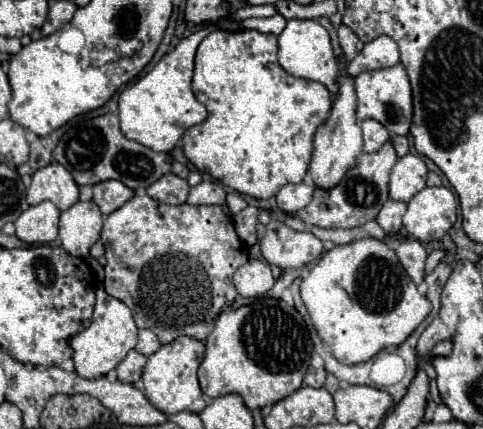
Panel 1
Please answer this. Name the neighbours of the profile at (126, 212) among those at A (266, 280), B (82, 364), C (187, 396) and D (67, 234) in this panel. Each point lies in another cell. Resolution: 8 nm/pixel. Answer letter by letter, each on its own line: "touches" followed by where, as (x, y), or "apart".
A: touches (234, 274)
B: touches (124, 303)
C: touches (183, 335)
D: touches (102, 226)

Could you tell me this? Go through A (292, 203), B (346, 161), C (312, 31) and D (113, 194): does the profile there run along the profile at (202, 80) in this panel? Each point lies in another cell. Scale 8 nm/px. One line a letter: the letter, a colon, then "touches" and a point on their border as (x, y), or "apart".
A: touches (289, 183)
B: touches (314, 136)
C: touches (299, 77)
D: apart

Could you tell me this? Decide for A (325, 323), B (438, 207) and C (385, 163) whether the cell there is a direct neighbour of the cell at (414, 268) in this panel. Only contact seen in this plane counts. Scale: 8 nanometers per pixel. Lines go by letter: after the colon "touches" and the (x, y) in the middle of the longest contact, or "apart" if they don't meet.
A: touches (403, 267)
B: touches (416, 239)
C: apart

